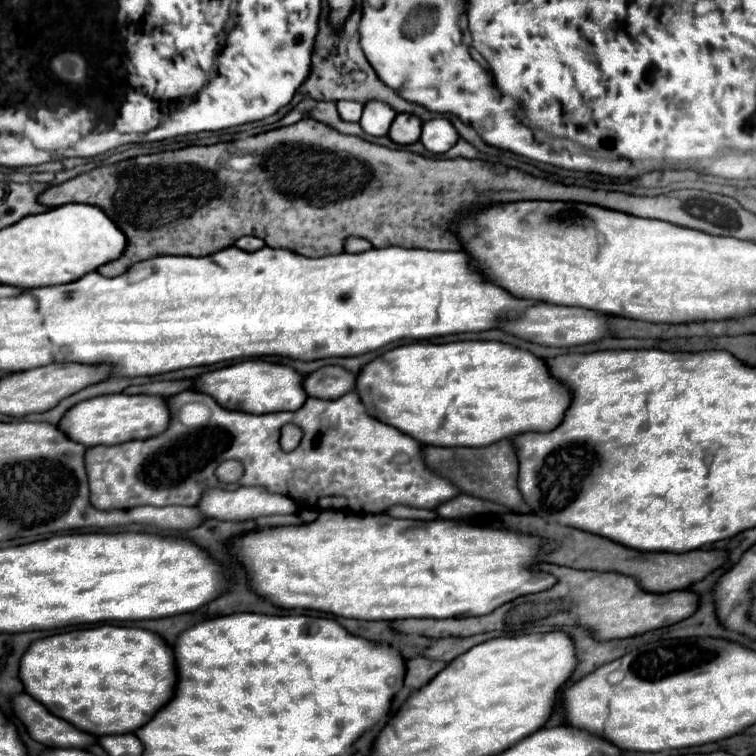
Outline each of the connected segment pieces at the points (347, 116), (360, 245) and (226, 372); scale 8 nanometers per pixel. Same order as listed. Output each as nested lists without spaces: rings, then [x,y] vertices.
[[[339,100],[337,102],[337,110],[339,110],[339,116],[343,120],[359,122],[361,112],[363,112],[363,104],[361,102],[355,102],[355,100]]]
[[[349,236],[345,240],[345,250],[347,252],[363,252],[363,250],[369,250],[371,248],[371,242],[365,240],[365,238],[359,238],[359,236]]]
[[[245,360],[245,362],[237,362],[221,370],[201,374],[199,378],[195,378],[195,390],[201,390],[213,396],[221,406],[229,410],[265,414],[265,412],[275,412],[275,410],[301,408],[307,400],[303,380],[305,376],[299,374],[291,366],[277,364],[277,362],[265,362],[265,360]]]

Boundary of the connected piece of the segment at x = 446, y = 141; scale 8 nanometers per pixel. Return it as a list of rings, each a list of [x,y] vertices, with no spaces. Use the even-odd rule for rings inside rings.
[[[439,116],[439,118],[433,118],[423,124],[423,132],[421,132],[419,140],[425,144],[425,148],[429,152],[443,154],[459,140],[459,134],[449,118]]]

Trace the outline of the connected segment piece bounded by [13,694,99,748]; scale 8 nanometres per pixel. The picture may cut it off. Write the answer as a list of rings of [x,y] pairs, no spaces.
[[[19,694],[13,698],[15,716],[25,724],[33,740],[49,748],[87,748],[99,738],[75,728],[67,720],[47,712],[47,708],[31,698],[29,694]]]

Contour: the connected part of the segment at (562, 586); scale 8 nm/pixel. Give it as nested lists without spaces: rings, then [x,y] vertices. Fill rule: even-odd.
[[[541,564],[541,570],[557,576],[557,584],[551,590],[521,596],[513,602],[503,604],[491,614],[477,618],[451,618],[451,620],[397,620],[393,628],[399,632],[413,632],[423,636],[471,636],[489,630],[503,632],[519,632],[529,626],[545,624],[583,624],[595,630],[599,640],[613,638],[631,638],[645,634],[655,628],[677,624],[689,616],[693,616],[699,608],[699,594],[693,590],[677,590],[671,594],[653,594],[645,592],[633,576],[625,576],[619,572],[593,572],[593,570],[575,570],[557,564]],[[579,598],[579,612],[577,612]],[[579,618],[579,620],[577,620]],[[449,626],[449,628],[447,628]]]

